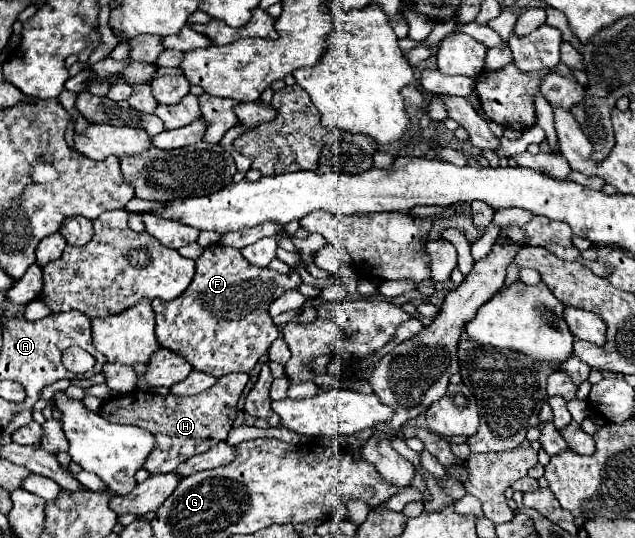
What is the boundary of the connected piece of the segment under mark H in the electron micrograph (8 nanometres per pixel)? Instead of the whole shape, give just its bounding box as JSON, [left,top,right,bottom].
[99,373,249,475]

